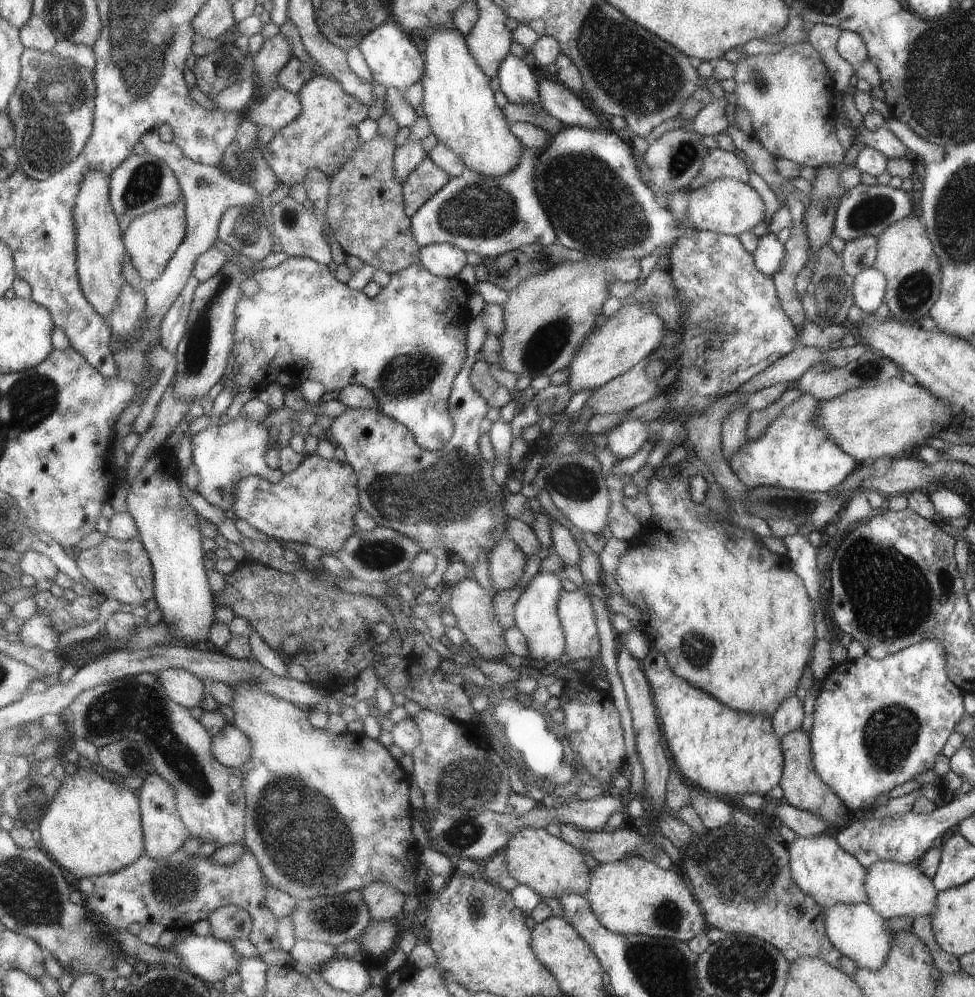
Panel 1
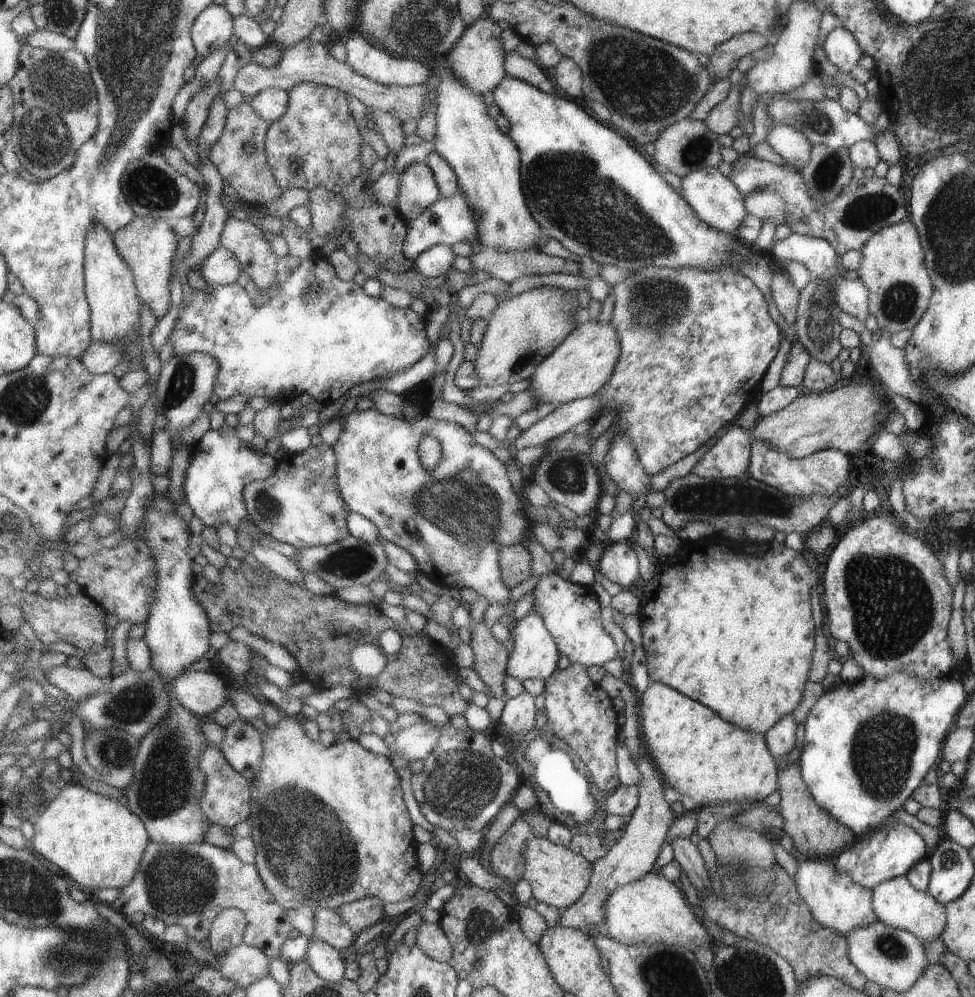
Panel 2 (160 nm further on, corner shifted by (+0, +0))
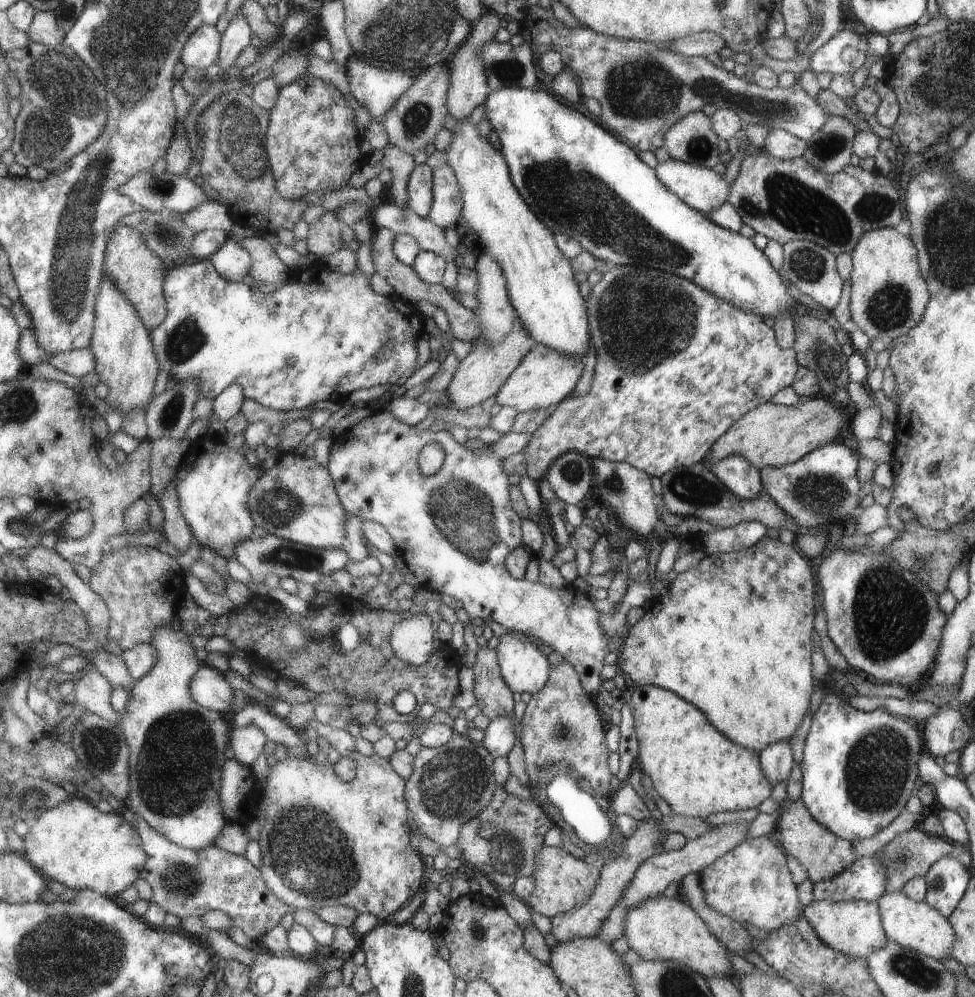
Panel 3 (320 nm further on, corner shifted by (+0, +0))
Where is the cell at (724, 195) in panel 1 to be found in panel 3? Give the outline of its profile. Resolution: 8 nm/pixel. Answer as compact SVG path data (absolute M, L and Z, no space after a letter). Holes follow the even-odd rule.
M676 159L659 162L657 177L694 210L706 215L728 202L732 186L713 169Z

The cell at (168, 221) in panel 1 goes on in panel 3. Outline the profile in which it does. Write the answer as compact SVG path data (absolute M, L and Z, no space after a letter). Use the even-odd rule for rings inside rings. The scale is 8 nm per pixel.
M120 226L110 236L105 255L104 276L112 278L129 296L145 326L156 330L166 319L165 280L160 256L148 248L142 234L130 226Z

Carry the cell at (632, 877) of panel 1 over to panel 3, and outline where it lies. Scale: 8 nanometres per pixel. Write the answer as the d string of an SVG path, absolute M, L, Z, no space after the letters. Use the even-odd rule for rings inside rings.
M658 895L646 899L639 907L628 909L624 936L630 948L648 961L670 961L687 965L706 980L711 977L734 978L729 948L713 934L701 915L693 907L678 900L678 896L666 898L664 895Z

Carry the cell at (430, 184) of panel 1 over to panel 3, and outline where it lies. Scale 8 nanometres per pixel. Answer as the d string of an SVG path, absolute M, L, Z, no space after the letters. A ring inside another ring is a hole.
M427 164L414 166L408 178L406 206L412 213L428 219L432 212L432 170Z

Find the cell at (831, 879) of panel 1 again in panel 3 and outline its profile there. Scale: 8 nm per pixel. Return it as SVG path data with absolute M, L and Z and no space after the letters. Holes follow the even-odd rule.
M848 899L839 903L834 903L833 900L814 900L802 912L822 938L822 942L849 957L868 960L875 950L880 950L887 943L888 936L885 934L881 909L877 902L866 902L864 899Z

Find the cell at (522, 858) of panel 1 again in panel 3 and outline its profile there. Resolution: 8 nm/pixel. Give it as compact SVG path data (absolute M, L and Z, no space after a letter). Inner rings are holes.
M543 845L542 850L538 850L537 870L531 878L534 880L534 891L528 898L527 907L552 919L569 910L576 910L589 901L601 876L598 864L586 864L582 859L569 854L562 846L556 848Z

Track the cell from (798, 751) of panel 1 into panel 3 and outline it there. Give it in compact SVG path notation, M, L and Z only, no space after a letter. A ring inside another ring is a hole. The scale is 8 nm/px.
M801 798L798 802L788 805L778 821L780 846L783 846L790 856L794 856L806 868L813 885L838 876L857 860L852 843L838 838L832 831L822 826L806 808Z

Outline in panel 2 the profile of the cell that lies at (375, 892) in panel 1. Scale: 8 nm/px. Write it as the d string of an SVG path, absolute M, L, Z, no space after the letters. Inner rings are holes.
M362 898L358 901L346 903L336 909L338 916L344 920L344 924L354 932L355 936L370 929L379 921L386 918L384 915L385 904L378 898Z

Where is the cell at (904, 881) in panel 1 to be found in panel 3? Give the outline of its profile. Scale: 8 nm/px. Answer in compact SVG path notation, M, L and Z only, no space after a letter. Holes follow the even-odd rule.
M902 892L884 893L877 900L881 909L881 921L884 923L888 940L902 948L918 951L920 954L943 963L950 958L955 943L955 932L949 920L939 910L924 901L916 902Z

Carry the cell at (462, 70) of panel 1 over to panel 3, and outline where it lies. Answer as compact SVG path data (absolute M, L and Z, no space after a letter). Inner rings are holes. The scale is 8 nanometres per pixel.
M457 120L456 130L452 131L452 138L444 152L446 162L454 170L460 188L460 214L478 235L477 249L492 254L504 271L509 298L512 300L514 311L517 312L518 322L526 326L526 330L538 344L560 351L563 355L573 355L574 359L583 359L591 346L591 336L586 301L578 289L580 278L574 273L570 259L557 245L554 231L549 230L542 220L537 218L525 202L524 196L517 190L505 156L496 152L488 144L488 140L480 138L476 126L472 126L468 120Z

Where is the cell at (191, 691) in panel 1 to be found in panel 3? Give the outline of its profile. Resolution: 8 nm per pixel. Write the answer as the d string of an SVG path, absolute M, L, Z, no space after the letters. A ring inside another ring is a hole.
M205 664L194 674L194 679L190 682L190 691L194 702L200 706L228 715L236 695L236 690L232 690L228 680L218 670L214 670L214 667L210 668Z

